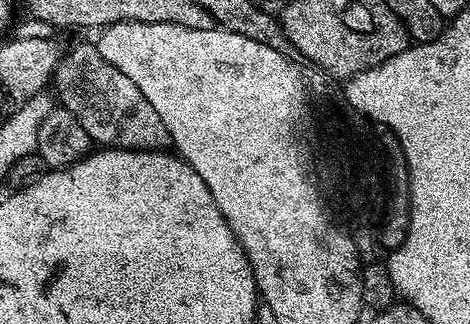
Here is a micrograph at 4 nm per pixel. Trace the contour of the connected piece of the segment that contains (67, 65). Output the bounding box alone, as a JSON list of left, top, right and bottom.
[53,41,171,151]

